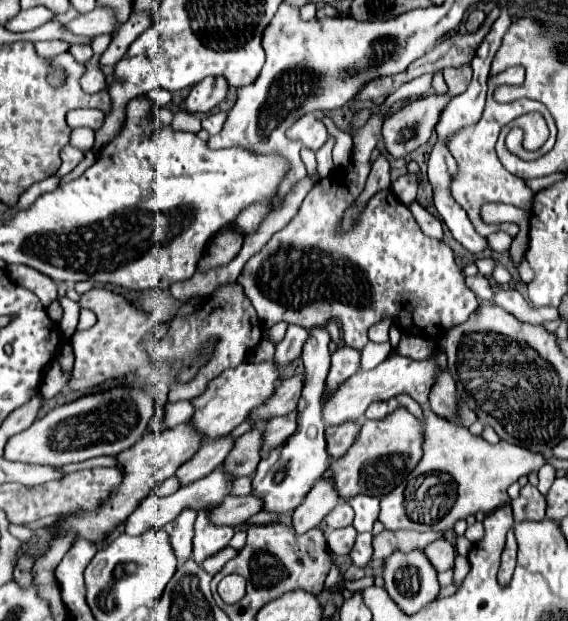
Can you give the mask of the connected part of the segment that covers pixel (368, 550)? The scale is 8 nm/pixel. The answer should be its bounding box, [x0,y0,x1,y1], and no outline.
[349,532,373,568]

